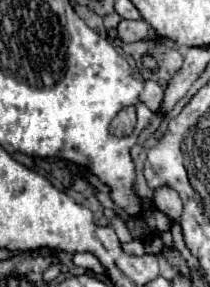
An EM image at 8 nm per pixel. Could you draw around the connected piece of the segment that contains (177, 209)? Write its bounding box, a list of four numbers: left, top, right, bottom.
[153,186,183,220]

